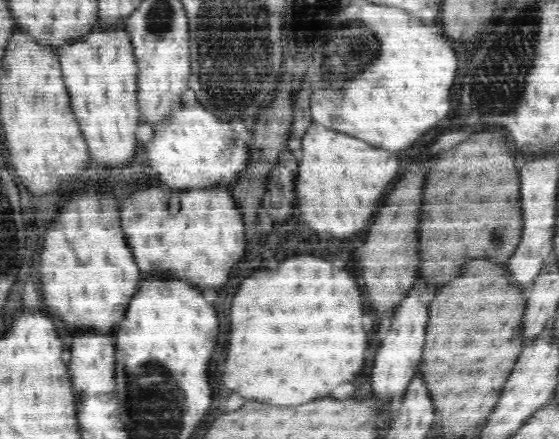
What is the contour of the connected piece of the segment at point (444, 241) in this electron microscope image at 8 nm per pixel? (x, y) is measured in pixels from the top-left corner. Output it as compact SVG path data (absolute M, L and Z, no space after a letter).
M502 131L474 133L434 163L434 173L426 181L426 209L422 209L422 261L418 273L423 281L452 281L461 267L474 259L509 261L520 243L524 227L520 179L506 139Z

